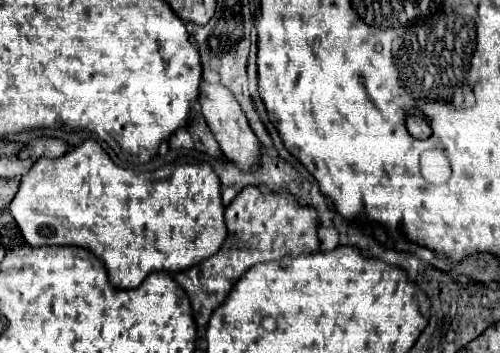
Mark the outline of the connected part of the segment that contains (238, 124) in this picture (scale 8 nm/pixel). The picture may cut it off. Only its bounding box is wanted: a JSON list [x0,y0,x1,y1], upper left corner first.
[198,79,260,171]

